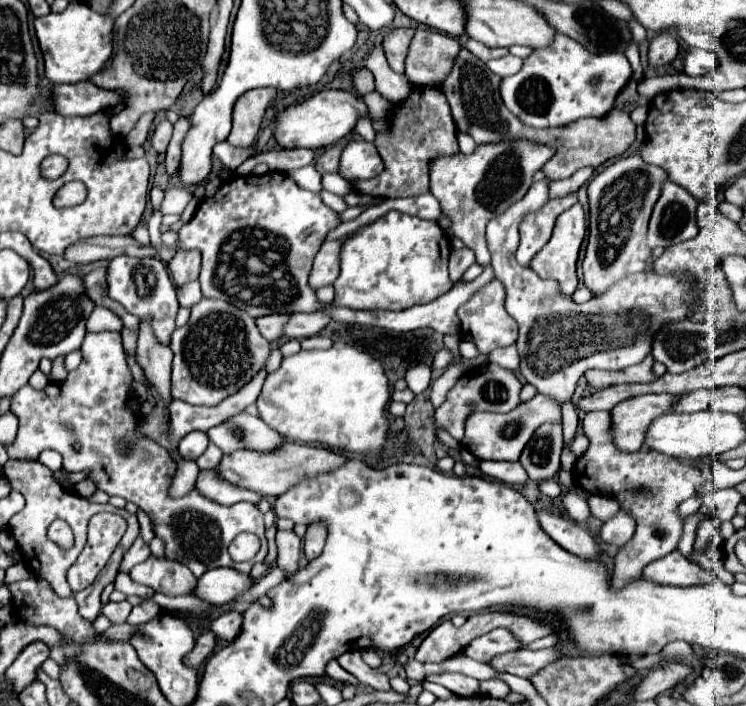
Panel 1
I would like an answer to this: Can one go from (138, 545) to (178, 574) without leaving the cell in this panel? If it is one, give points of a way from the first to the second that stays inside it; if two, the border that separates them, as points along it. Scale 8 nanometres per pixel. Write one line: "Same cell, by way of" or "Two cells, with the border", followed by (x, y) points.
Two cells, with the border (129, 573), (137, 564), (142, 564), (143, 562), (145, 562), (145, 560), (148, 560), (152, 555)

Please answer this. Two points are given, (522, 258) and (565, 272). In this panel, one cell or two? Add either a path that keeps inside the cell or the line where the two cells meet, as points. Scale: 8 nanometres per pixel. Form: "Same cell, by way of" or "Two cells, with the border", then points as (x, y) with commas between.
Two cells, with the border (530, 268), (537, 252), (551, 239), (556, 219), (565, 210), (568, 210), (573, 204), (578, 202)

